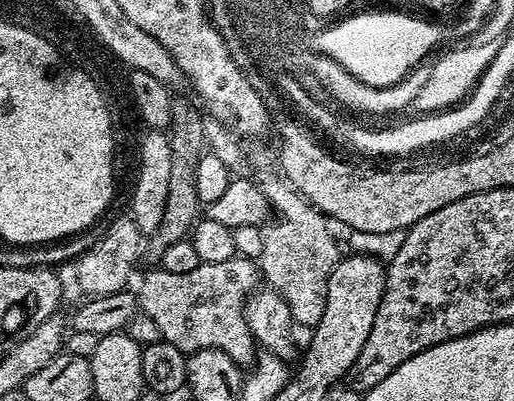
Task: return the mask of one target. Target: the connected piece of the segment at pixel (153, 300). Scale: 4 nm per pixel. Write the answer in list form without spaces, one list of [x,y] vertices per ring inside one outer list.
[[[234,257],[227,261],[199,263],[187,273],[149,271],[139,290],[139,307],[158,327],[158,336],[175,349],[192,353],[215,349],[227,353],[242,369],[252,368],[259,344],[247,325],[245,305],[259,286],[259,267],[254,260]]]

